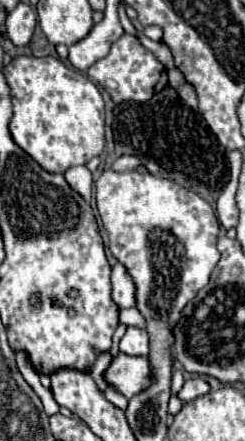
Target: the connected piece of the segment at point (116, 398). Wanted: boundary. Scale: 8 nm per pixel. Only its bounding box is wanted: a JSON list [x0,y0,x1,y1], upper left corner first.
[104,386,128,410]

